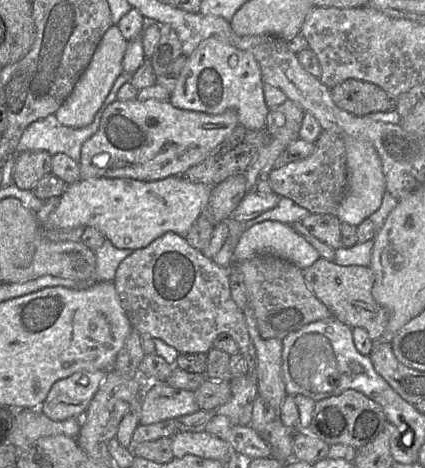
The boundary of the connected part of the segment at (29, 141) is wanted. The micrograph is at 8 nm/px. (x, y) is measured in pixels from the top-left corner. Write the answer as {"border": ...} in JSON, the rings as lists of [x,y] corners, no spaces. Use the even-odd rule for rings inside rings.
{"border":[[[122,73],[117,78],[94,120],[88,126],[83,128],[67,127],[57,120],[55,114],[50,114],[32,122],[24,130],[17,145],[17,153],[47,151],[51,156],[66,154],[80,163],[82,145],[98,131],[103,112],[117,99],[119,89],[130,81],[131,76]]]}

